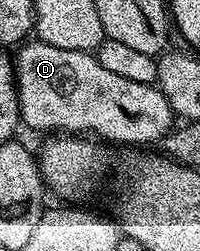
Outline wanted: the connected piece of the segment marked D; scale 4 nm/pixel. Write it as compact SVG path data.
M33 39L22 44L16 53L17 102L24 128L26 125L29 129L38 129L44 135L92 135L102 142L118 146L153 145L156 141L158 144L164 142L165 136L174 128L175 114L171 103L167 103L156 84L131 83L131 79L122 79L107 71L107 67L103 67L92 52L63 51L63 47L51 47Z

